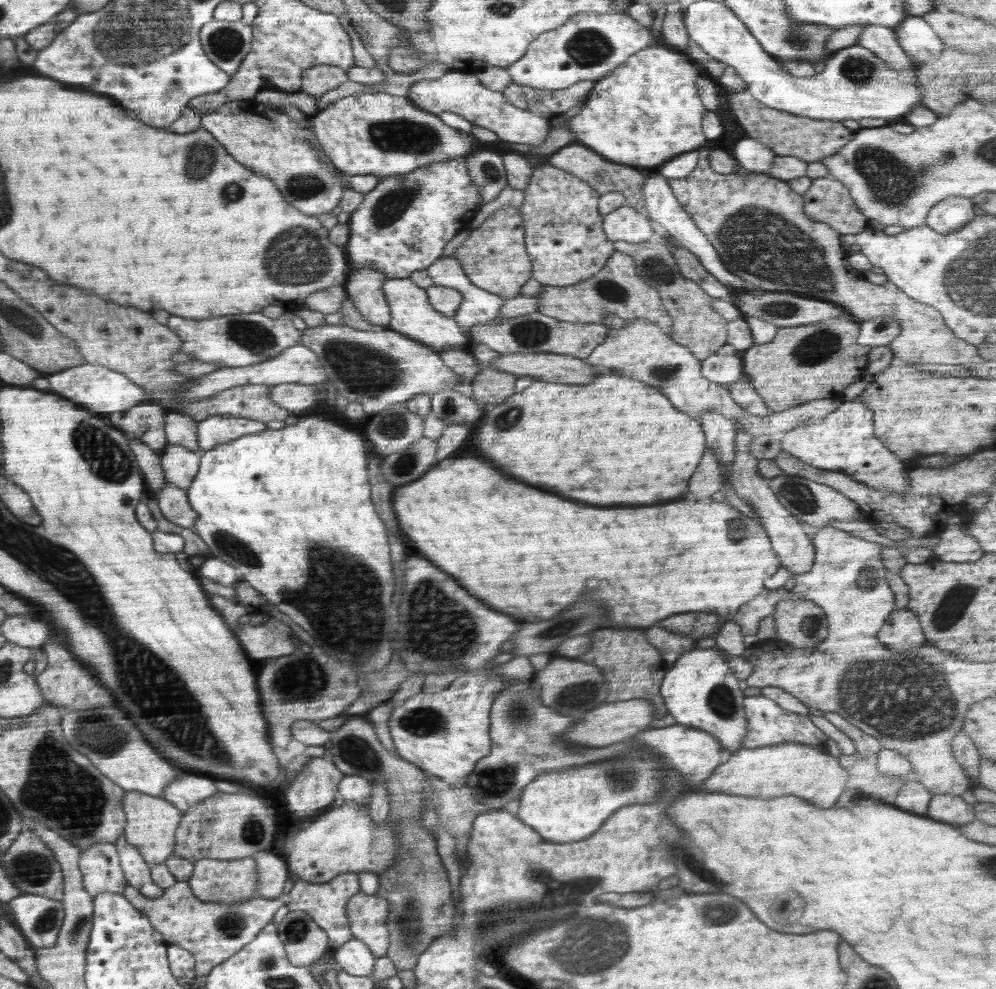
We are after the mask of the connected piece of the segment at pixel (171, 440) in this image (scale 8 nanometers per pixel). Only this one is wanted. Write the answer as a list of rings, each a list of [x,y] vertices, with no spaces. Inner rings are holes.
[[[171,410],[165,416],[165,437],[168,444],[184,445],[193,451],[200,451],[197,441],[198,422],[178,410]]]

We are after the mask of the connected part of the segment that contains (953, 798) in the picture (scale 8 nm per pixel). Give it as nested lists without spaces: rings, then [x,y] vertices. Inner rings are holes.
[[[933,795],[927,812],[930,818],[954,826],[969,824],[976,820],[975,803],[968,803],[958,795]]]

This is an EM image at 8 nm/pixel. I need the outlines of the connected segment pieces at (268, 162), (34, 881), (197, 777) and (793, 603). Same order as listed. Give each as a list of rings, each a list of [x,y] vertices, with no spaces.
[[[255,99],[221,104],[201,116],[204,127],[240,164],[267,176],[279,188],[284,199],[306,216],[324,215],[340,203],[345,186],[326,163],[319,159],[323,146],[317,141],[311,117],[294,121],[282,108]]]
[[[23,830],[1,855],[1,865],[7,870],[9,877],[22,894],[30,893],[47,896],[54,900],[63,900],[63,895],[66,892],[61,864],[49,849],[49,846],[40,837],[36,836],[36,833]]]
[[[184,772],[163,790],[161,797],[184,813],[218,792],[214,782],[210,778],[204,778],[204,774]]]
[[[785,598],[772,614],[776,638],[794,649],[818,646],[829,633],[829,624],[821,606],[807,598]]]

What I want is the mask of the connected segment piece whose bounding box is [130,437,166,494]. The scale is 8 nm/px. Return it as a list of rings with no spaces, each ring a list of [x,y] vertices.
[[[132,437],[132,440],[130,440],[130,448],[136,456],[138,468],[142,470],[151,493],[156,494],[166,484],[160,453],[153,451],[136,437]]]

